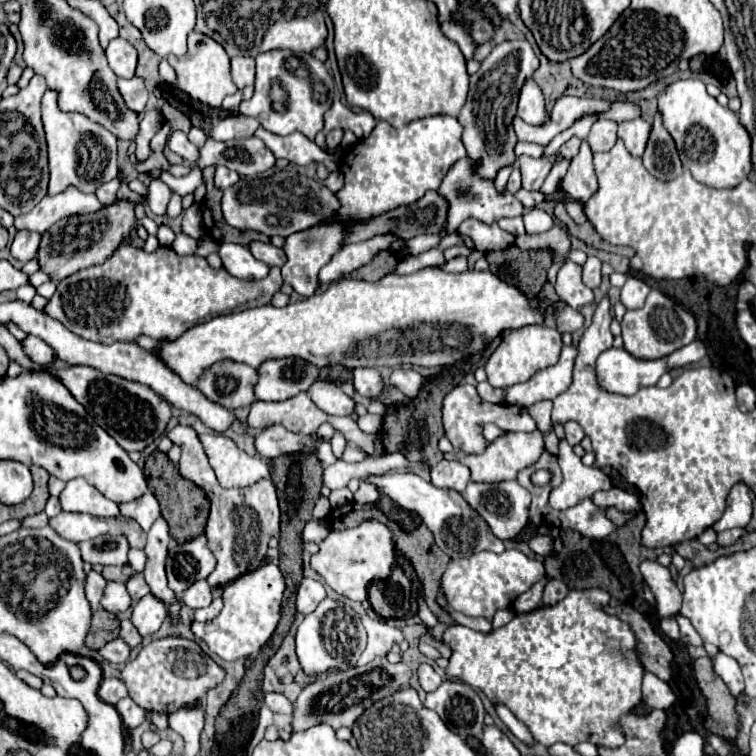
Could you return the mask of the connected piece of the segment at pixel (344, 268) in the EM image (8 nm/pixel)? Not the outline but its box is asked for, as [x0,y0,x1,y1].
[318,234,396,284]

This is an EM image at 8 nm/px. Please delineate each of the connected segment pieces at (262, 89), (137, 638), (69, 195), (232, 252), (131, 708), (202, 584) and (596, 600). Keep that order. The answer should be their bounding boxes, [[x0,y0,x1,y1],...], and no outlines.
[[240,50,334,138],[120,614,142,646],[16,188,104,234],[220,244,270,280],[116,698,146,730],[180,580,212,610],[442,588,644,748]]

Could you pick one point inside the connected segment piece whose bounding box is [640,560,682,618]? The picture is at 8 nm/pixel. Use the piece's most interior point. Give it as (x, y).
(668, 598)

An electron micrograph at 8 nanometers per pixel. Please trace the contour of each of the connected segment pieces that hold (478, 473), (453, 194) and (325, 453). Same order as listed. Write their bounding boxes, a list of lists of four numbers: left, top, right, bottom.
[[460,428,544,482],[438,158,524,234],[316,438,337,466]]

